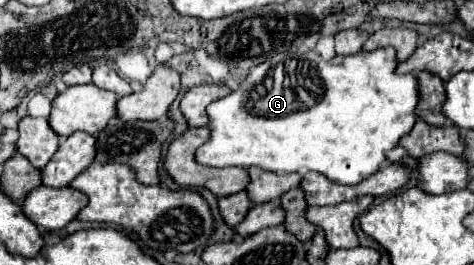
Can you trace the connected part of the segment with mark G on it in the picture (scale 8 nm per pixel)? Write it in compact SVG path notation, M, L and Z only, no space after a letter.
M377 48L373 52L361 50L351 56L335 56L329 62L323 62L313 50L303 54L275 54L259 64L237 90L207 108L211 138L197 150L195 158L199 164L215 168L261 166L279 174L315 170L333 182L357 184L379 170L387 160L385 152L395 148L399 140L411 132L417 120L417 76L395 74L395 70L395 48Z

